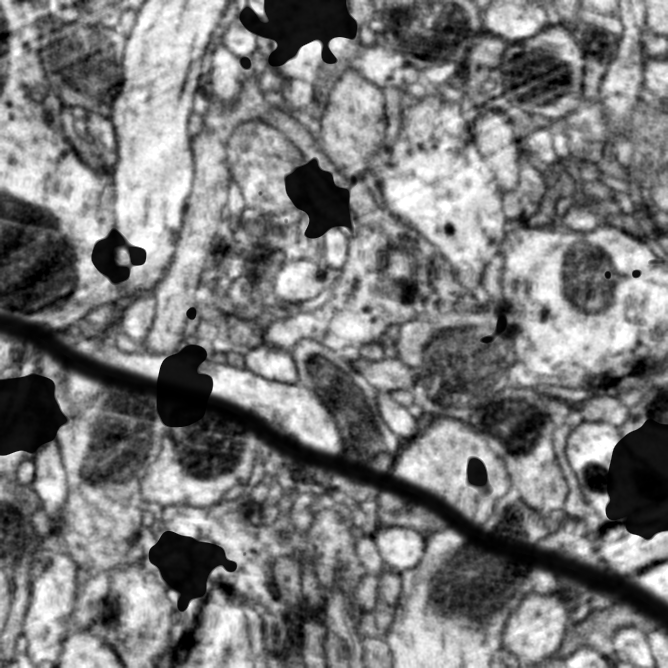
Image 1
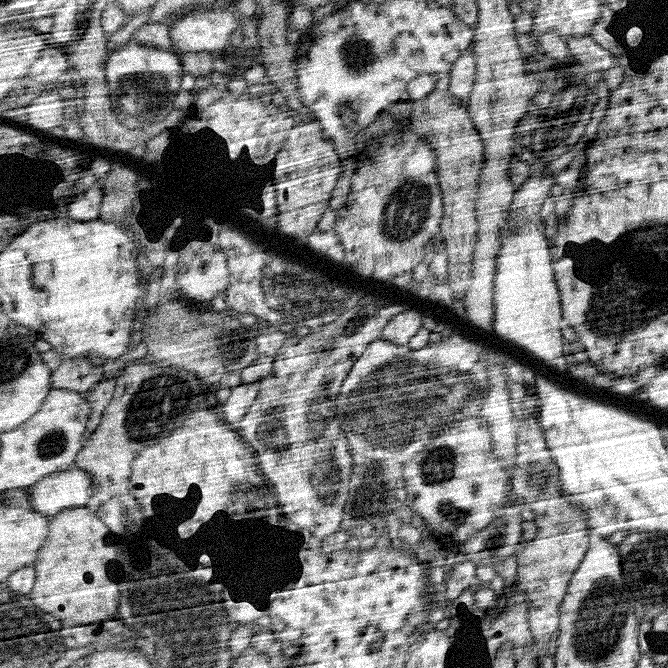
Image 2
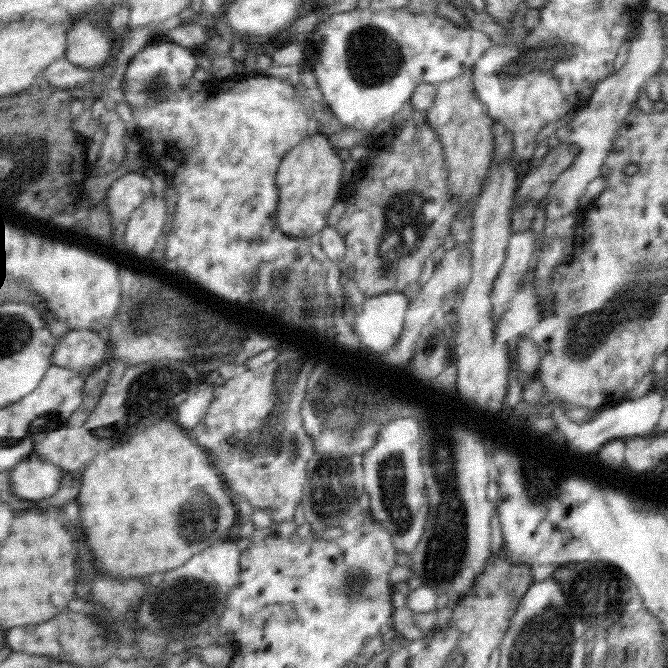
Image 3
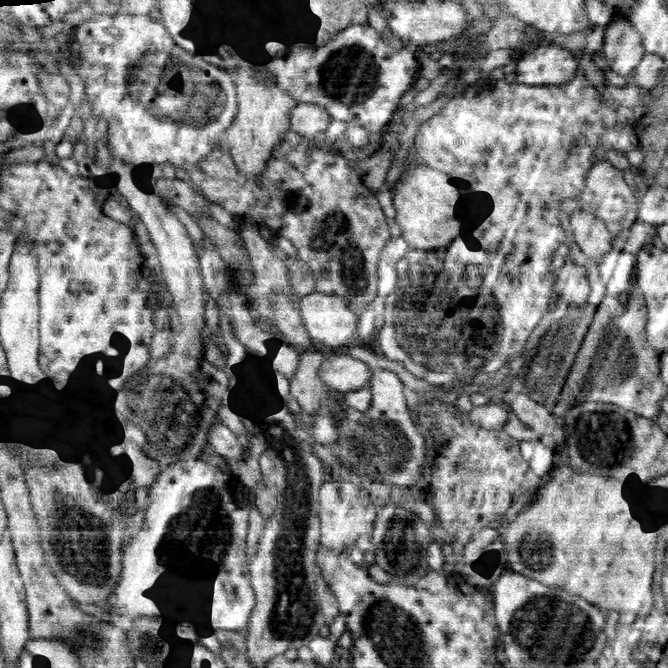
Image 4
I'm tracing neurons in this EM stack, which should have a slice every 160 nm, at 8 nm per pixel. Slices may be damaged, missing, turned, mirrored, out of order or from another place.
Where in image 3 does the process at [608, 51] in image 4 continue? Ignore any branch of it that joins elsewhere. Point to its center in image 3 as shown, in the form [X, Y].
[85, 47]

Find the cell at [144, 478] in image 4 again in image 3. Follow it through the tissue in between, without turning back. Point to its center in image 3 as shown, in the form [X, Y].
[637, 418]

